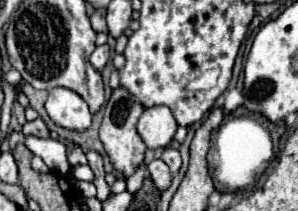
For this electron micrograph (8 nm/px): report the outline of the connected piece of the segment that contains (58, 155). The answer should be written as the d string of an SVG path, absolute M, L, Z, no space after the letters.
M25 137L25 145L29 151L33 151L35 155L39 155L47 167L51 169L51 173L55 175L67 175L69 165L67 165L67 145L57 139L41 139L41 137Z

